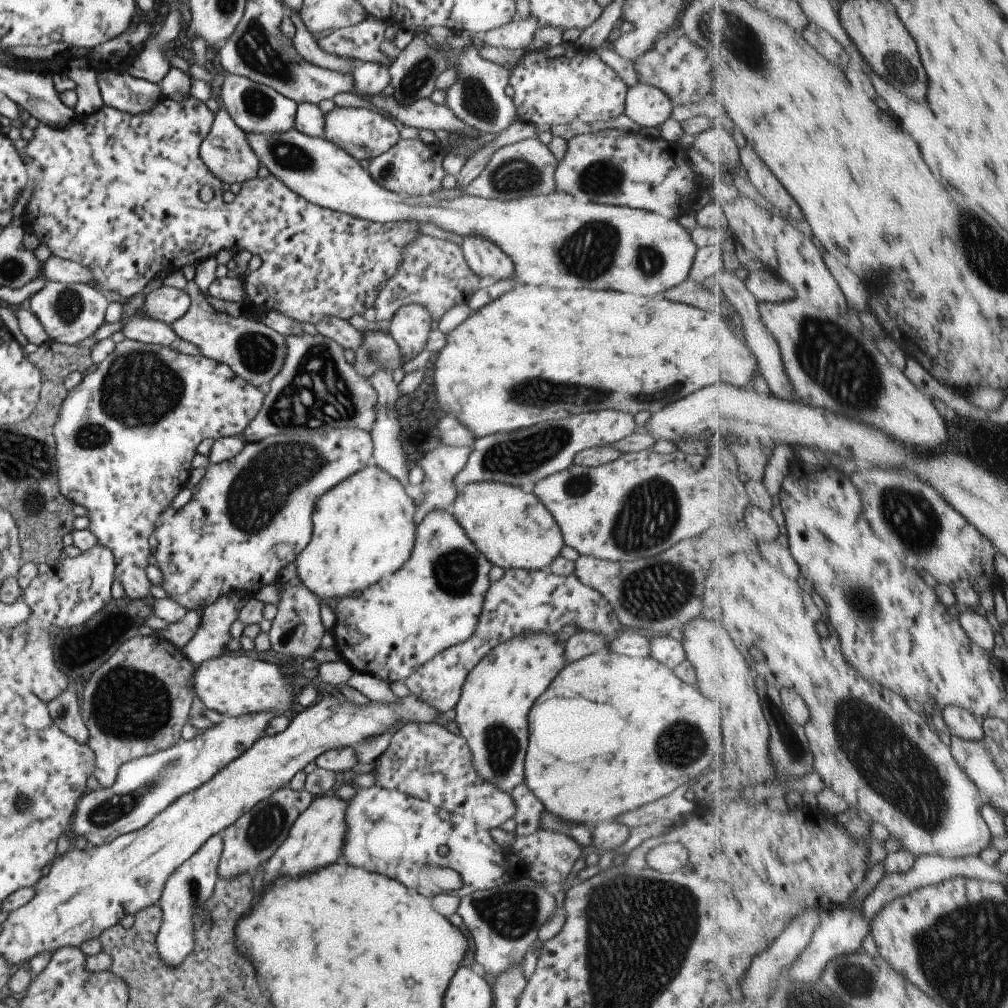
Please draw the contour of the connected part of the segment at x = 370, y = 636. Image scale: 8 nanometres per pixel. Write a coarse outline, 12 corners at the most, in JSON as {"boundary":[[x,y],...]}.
{"boundary":[[431,510],[388,580],[338,603],[334,647],[404,682],[468,640],[491,562]]}

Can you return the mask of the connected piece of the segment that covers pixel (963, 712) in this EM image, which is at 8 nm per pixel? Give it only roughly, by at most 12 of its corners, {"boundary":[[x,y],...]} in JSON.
{"boundary":[[946,707],[951,734],[971,741],[987,737],[983,721],[966,707]]}

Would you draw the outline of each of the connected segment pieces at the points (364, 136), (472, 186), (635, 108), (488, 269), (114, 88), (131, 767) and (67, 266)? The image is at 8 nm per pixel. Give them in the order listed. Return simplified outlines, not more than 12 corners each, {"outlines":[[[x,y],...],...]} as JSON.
{"outlines":[[[336,106],[322,138],[358,162],[401,139],[374,109]],[[538,136],[492,155],[464,194],[497,201],[556,191]],[[639,82],[627,88],[624,114],[641,128],[670,118],[670,97]],[[480,235],[463,238],[468,266],[483,283],[515,276],[511,258]],[[127,71],[97,78],[105,106],[150,112],[163,96],[158,84]],[[268,711],[122,764],[67,833],[91,846],[144,828],[265,734]],[[52,255],[41,266],[50,281],[93,286],[90,271]]]}

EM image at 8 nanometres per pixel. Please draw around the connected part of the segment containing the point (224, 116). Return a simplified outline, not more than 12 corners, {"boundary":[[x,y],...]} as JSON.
{"boundary":[[219,103],[199,155],[224,184],[261,166],[245,132]]}

